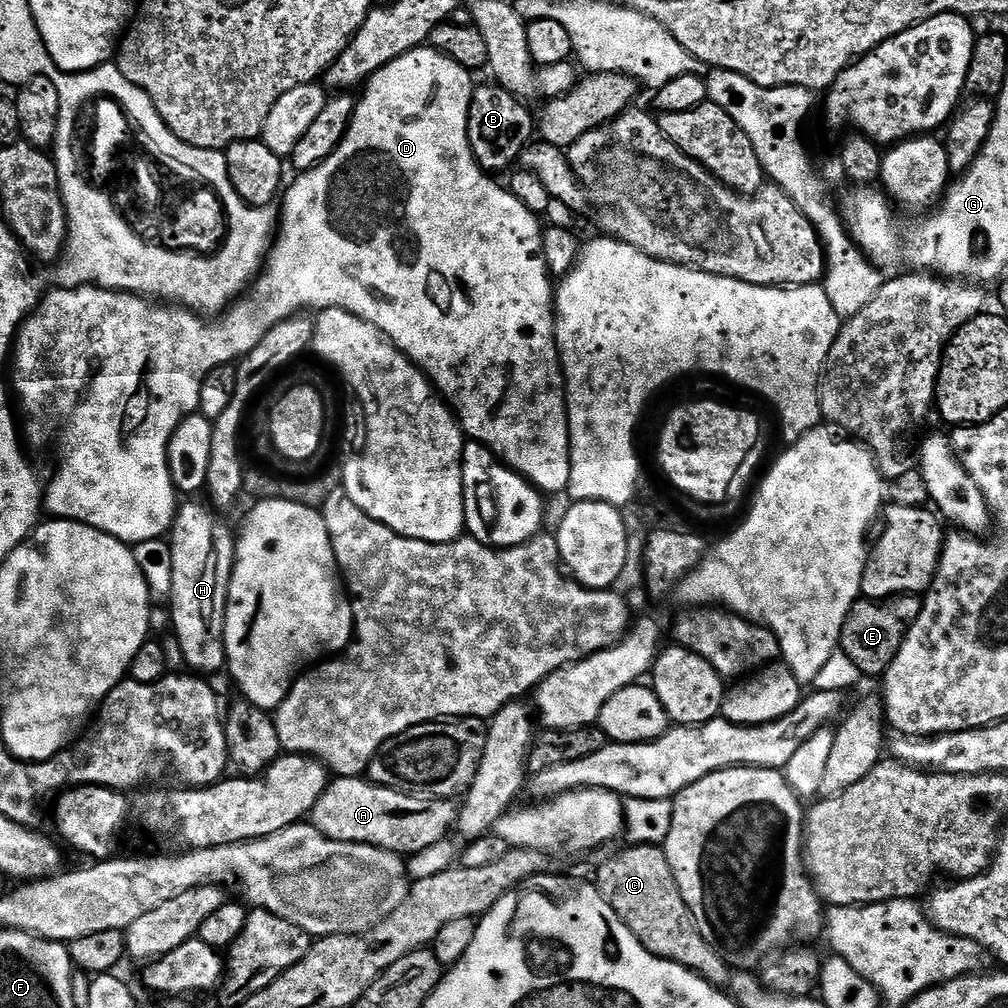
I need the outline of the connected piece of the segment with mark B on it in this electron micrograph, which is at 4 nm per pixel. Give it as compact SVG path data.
M489 82L475 89L468 111L468 141L474 158L489 174L496 174L499 168L515 165L534 136L534 116L528 113L525 101L514 92L507 92L495 82Z

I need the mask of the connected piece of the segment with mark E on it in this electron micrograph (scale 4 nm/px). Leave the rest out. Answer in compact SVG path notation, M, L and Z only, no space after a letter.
M912 594L889 596L885 600L867 598L855 602L845 618L839 640L841 653L850 658L857 668L882 670L891 663L909 627L919 616L921 599Z

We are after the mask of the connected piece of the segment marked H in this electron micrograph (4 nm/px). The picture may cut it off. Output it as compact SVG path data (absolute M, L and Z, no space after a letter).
M181 503L170 531L170 628L181 644L185 665L196 674L216 672L219 668L221 671L226 664L224 611L228 609L228 584L232 581L232 565L236 562L236 544L234 536L216 521L216 517L217 513L207 503Z

